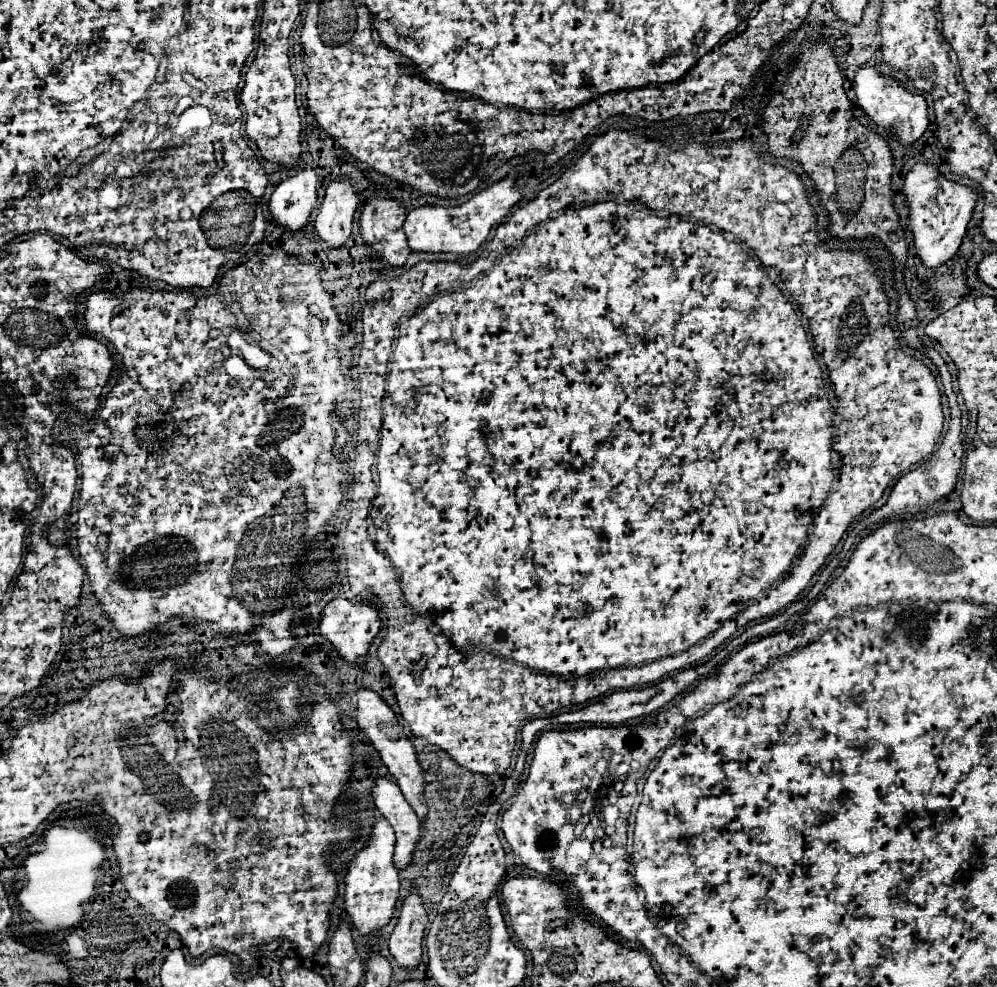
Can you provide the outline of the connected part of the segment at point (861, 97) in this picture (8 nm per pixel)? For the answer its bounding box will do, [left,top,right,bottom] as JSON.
[853,62,929,144]

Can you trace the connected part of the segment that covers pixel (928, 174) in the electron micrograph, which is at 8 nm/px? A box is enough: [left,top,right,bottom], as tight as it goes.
[903,162,977,268]

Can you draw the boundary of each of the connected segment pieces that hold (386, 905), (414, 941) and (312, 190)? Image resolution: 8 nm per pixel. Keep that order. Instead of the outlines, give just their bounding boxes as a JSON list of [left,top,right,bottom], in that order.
[[343,814,399,934],[389,888,427,968],[269,168,319,230]]

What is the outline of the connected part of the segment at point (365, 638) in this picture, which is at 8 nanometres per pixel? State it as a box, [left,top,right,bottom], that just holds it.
[319,598,381,662]

